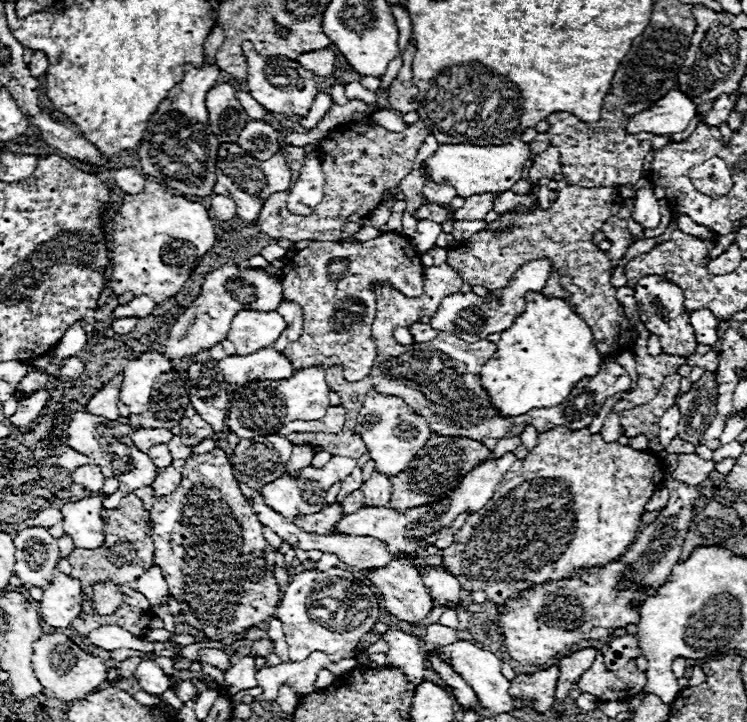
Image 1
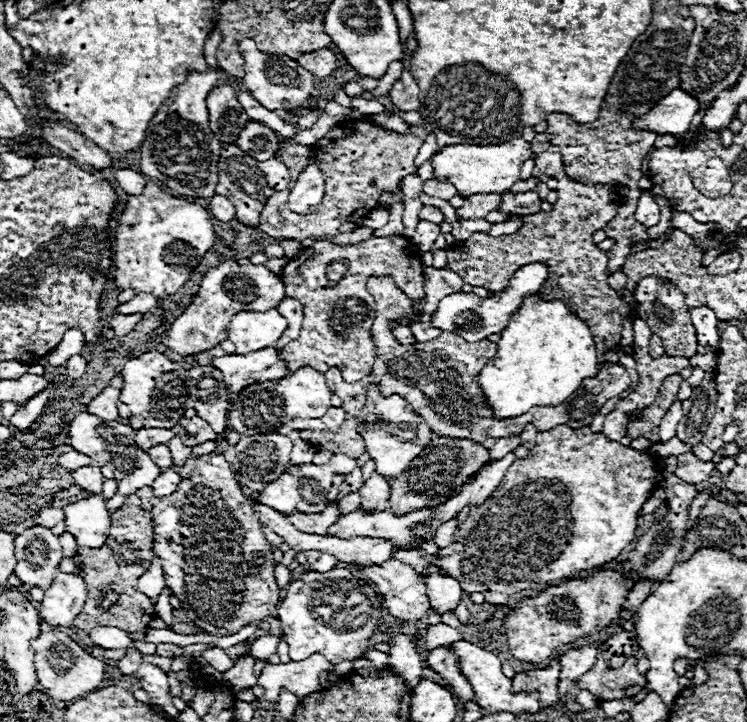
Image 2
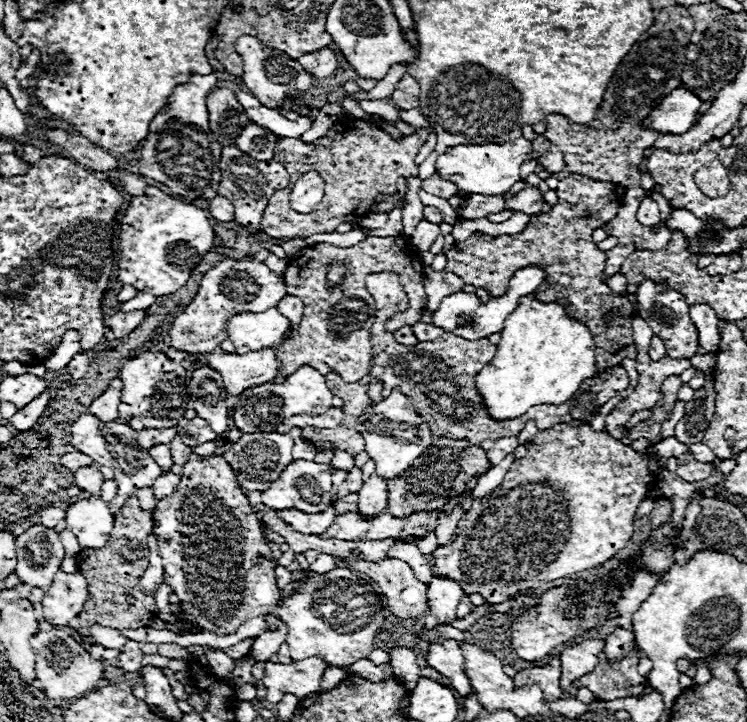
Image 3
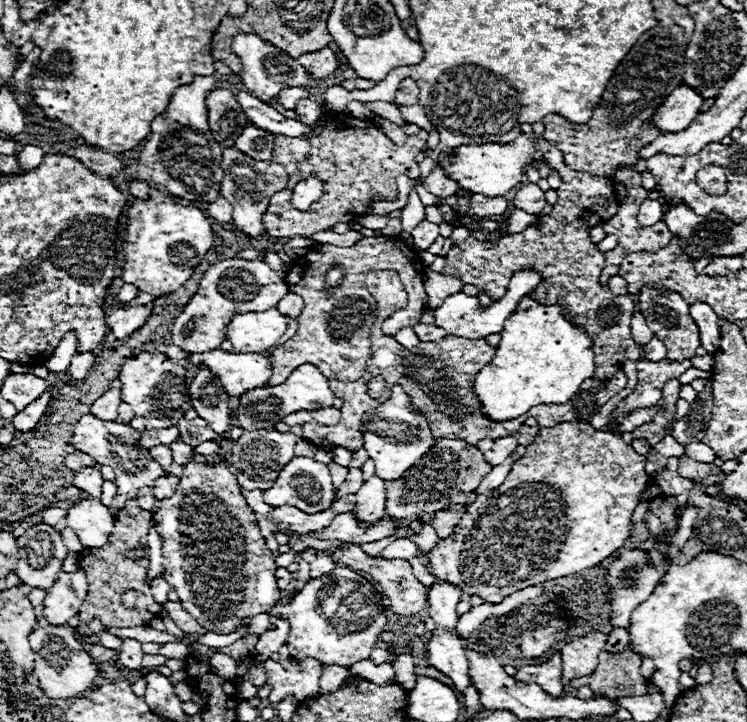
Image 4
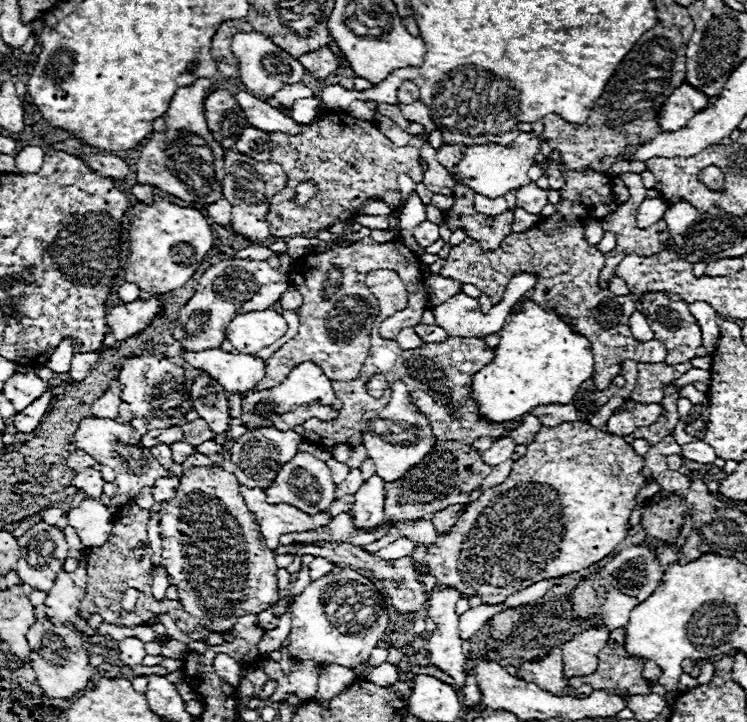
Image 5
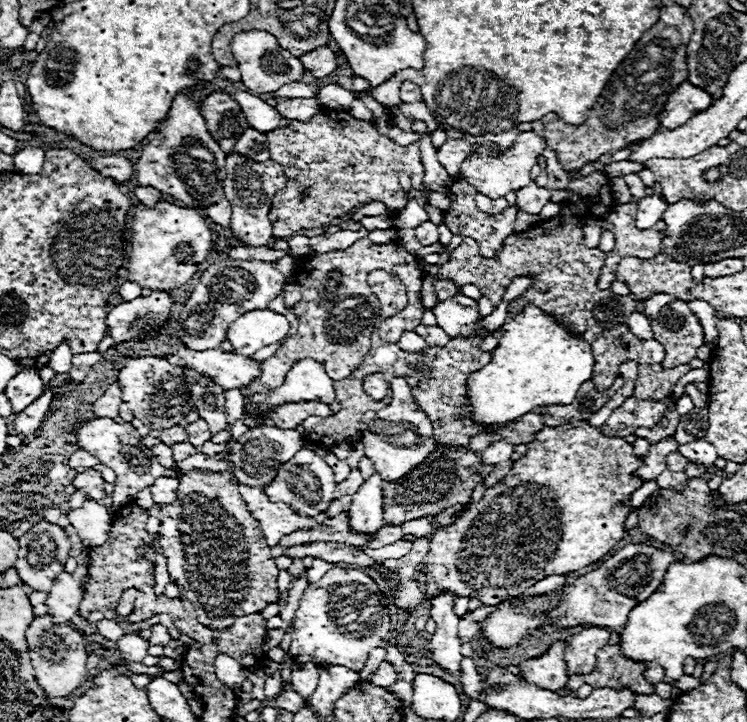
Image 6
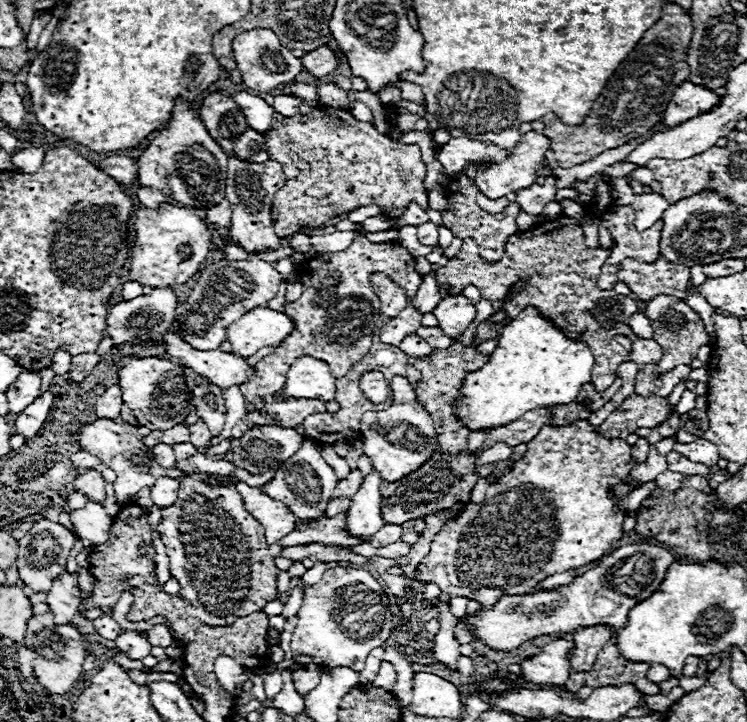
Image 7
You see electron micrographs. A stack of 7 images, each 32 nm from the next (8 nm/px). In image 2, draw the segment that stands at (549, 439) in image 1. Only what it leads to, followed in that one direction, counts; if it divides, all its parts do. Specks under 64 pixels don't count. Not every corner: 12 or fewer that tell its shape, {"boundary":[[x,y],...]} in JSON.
{"boundary":[[538,432],[438,568],[506,604],[614,560],[658,460]]}

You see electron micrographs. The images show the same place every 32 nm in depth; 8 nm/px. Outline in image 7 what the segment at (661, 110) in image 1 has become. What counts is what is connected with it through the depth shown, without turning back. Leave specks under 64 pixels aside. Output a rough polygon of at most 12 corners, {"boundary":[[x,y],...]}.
{"boundary":[[684,82],[664,110],[666,128],[710,110],[720,98]]}

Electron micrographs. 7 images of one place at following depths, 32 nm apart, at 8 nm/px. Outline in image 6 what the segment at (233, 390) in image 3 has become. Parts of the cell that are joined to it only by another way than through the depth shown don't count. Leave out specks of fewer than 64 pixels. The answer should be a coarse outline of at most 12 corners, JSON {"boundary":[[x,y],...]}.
{"boundary":[[178,344],[188,368],[224,390],[248,388],[260,362],[220,348],[196,352]]}

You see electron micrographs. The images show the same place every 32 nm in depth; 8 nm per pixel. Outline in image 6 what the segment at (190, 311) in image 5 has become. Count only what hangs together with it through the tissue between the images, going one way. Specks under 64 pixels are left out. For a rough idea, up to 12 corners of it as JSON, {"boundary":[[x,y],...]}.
{"boundary":[[270,262],[210,264],[174,336],[220,348],[240,314],[268,308],[288,278]]}

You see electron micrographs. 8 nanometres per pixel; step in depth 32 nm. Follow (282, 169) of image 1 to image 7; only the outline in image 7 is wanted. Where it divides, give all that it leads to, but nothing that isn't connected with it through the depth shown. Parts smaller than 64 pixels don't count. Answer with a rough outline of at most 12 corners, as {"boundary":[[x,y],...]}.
{"boundary":[[230,156],[230,236],[244,250],[276,250],[270,212],[286,184],[278,162]]}

